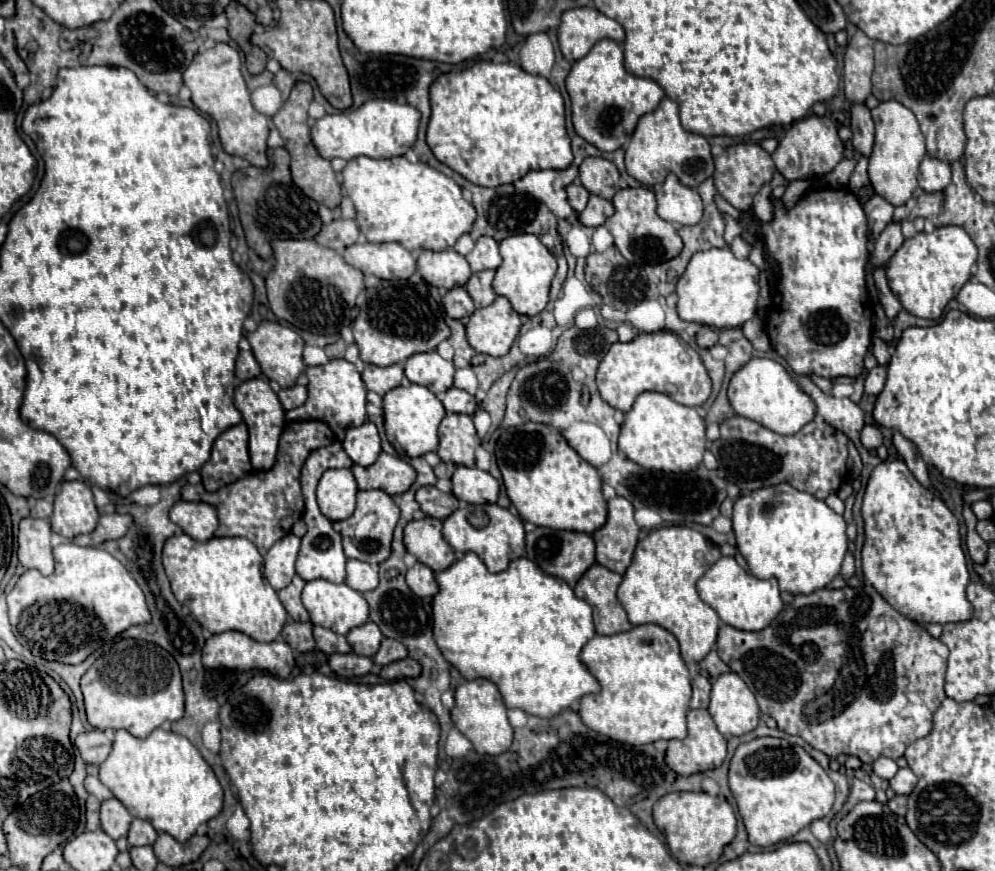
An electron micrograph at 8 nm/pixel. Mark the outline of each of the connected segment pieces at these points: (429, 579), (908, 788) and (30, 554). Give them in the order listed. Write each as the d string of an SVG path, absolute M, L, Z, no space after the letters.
M415 563L407 571L407 583L409 583L411 591L415 595L419 595L419 597L435 597L439 593L439 585L435 581L435 573L423 563Z
M905 767L905 769L899 769L889 783L897 795L909 795L917 785L917 775L909 767Z
M23 519L19 523L19 561L25 569L37 569L43 575L51 575L55 561L51 555L51 525L43 519Z

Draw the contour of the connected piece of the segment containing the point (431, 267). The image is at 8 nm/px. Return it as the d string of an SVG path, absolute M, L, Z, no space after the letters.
M445 249L439 253L421 251L417 259L417 269L429 285L445 289L465 285L471 277L471 267L467 259L453 249Z

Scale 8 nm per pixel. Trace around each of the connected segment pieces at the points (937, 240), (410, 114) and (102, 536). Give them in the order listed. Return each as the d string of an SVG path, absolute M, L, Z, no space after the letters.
M957 225L939 227L933 233L917 233L905 239L903 247L887 263L889 287L901 305L923 319L939 319L951 299L957 297L955 287L963 287L971 279L971 267L978 257L975 243L969 239L967 231Z
M369 99L359 109L341 111L317 119L311 127L311 139L319 155L325 159L341 157L349 161L361 155L373 159L399 157L405 155L405 151L415 145L419 119L421 113L411 105L401 105L395 99Z
M109 513L109 515L101 515L99 525L93 533L87 535L77 535L75 539L71 539L75 545L83 545L83 547L97 547L105 541L111 539L119 539L121 535L125 535L129 527L129 515L119 515L119 513Z

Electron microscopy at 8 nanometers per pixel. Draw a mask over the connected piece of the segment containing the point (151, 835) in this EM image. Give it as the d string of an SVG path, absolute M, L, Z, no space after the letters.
M133 819L129 835L127 835L127 841L129 841L131 847L135 847L135 845L153 845L155 839L157 839L157 831L153 829L151 823L147 823L143 819Z

